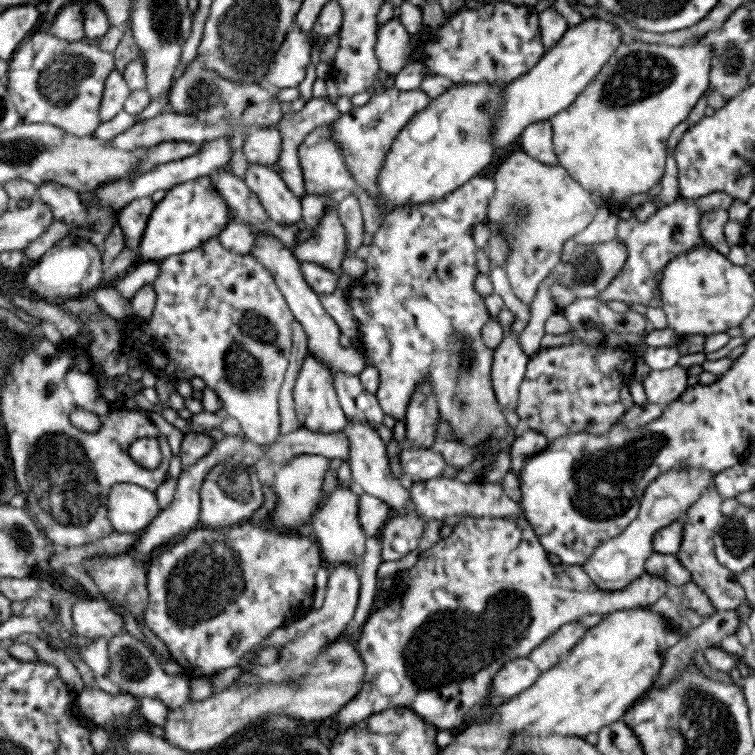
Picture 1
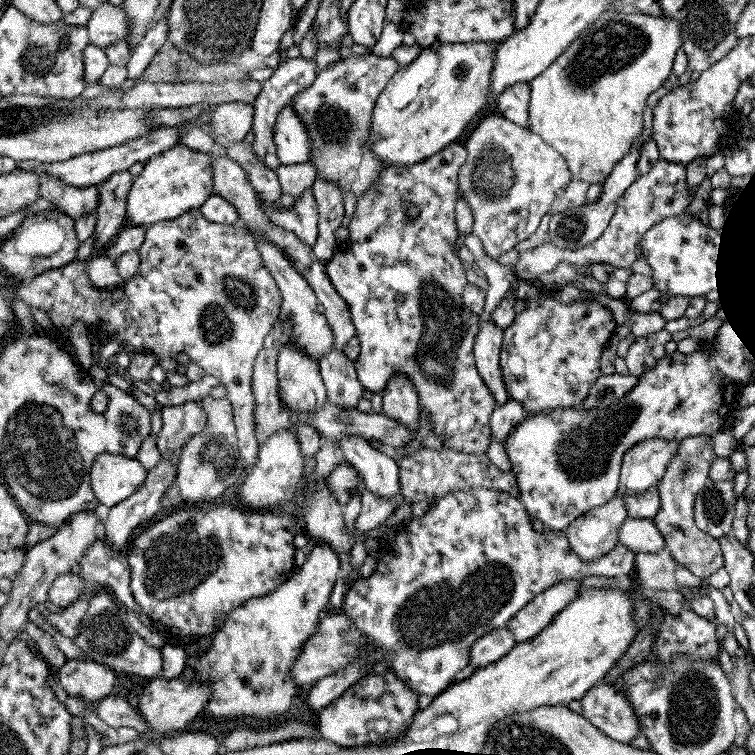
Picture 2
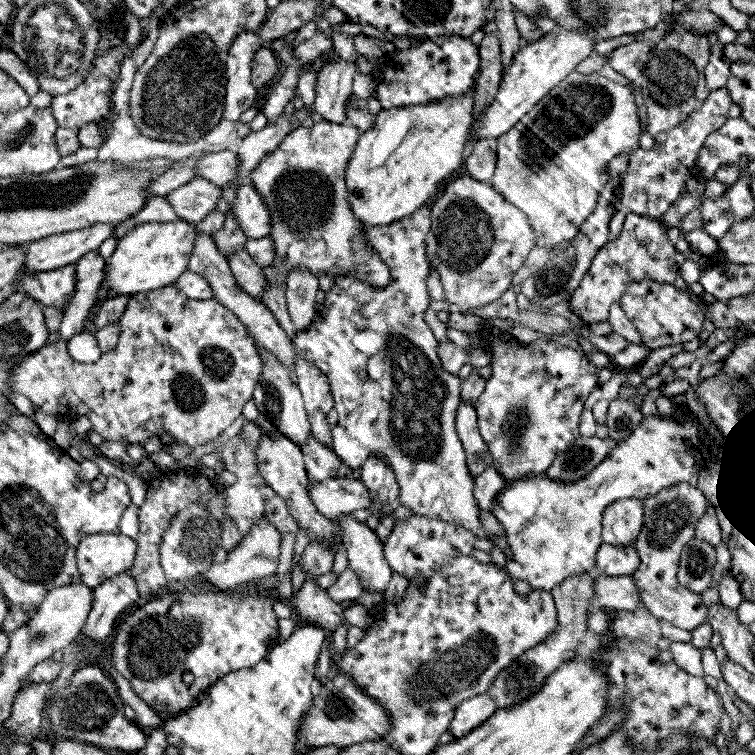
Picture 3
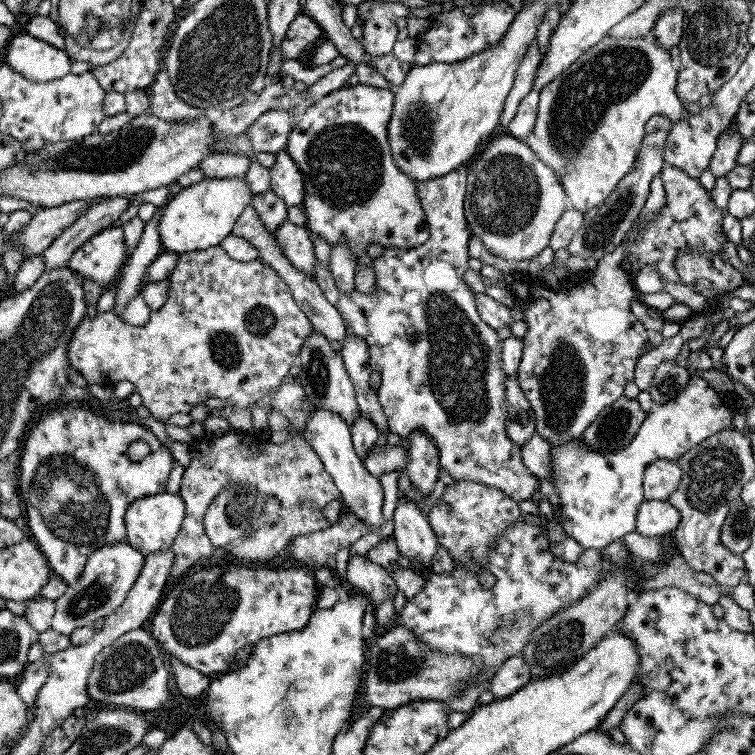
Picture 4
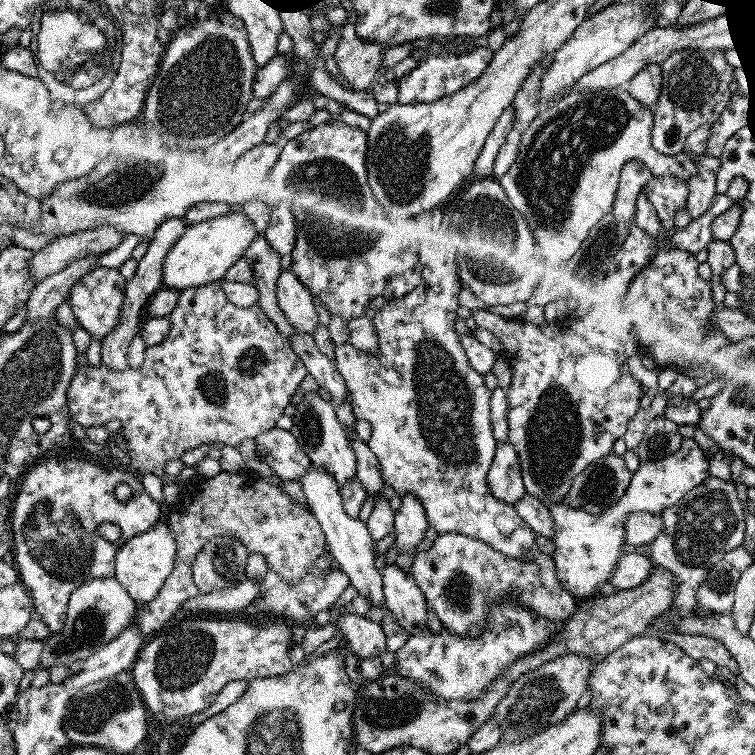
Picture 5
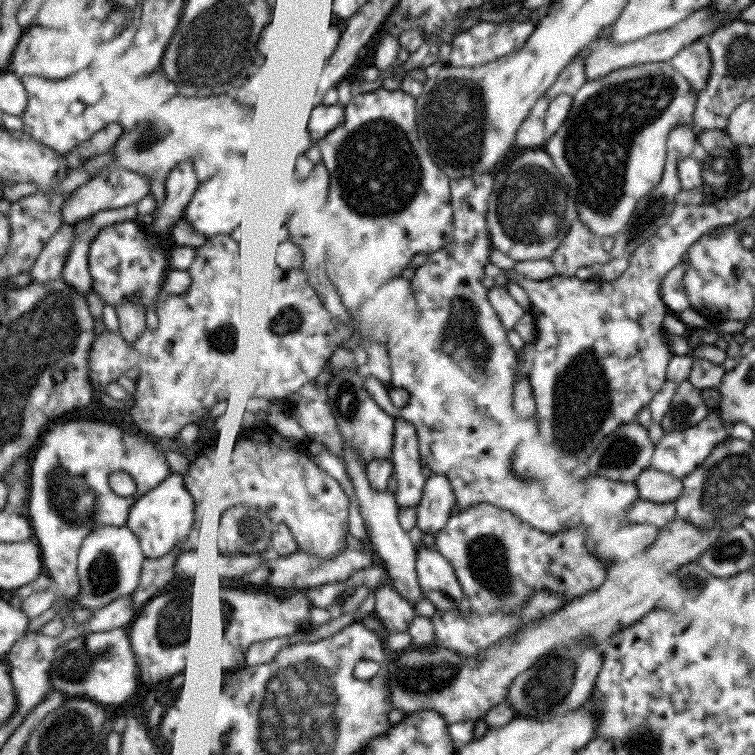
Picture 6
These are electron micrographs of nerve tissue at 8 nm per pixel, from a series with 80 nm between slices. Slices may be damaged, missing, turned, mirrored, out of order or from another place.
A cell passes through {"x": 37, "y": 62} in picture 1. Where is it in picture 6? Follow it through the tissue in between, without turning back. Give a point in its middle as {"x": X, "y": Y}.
{"x": 60, "y": 114}

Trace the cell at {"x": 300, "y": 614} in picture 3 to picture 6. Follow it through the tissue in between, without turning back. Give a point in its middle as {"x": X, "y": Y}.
{"x": 396, "y": 613}

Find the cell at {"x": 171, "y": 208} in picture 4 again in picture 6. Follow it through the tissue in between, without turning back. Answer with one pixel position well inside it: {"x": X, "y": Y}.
{"x": 216, "y": 207}

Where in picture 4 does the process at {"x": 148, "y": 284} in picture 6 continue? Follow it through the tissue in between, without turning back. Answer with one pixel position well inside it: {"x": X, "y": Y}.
{"x": 101, "y": 259}

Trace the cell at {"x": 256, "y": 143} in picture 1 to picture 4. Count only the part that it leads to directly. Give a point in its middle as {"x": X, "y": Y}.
{"x": 216, "y": 166}

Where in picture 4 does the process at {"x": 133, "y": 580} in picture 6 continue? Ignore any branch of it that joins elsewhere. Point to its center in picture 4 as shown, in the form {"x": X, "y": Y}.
{"x": 110, "y": 572}

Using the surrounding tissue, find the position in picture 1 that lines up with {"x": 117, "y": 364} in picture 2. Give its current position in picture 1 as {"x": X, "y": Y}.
{"x": 138, "y": 394}

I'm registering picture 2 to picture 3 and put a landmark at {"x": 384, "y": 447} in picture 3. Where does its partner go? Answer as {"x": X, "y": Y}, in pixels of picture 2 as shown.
{"x": 407, "y": 381}

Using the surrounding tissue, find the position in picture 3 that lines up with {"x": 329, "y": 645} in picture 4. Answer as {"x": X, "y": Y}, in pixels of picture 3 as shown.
{"x": 284, "y": 684}

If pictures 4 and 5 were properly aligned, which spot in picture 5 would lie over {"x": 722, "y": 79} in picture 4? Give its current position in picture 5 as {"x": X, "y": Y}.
{"x": 701, "y": 127}

